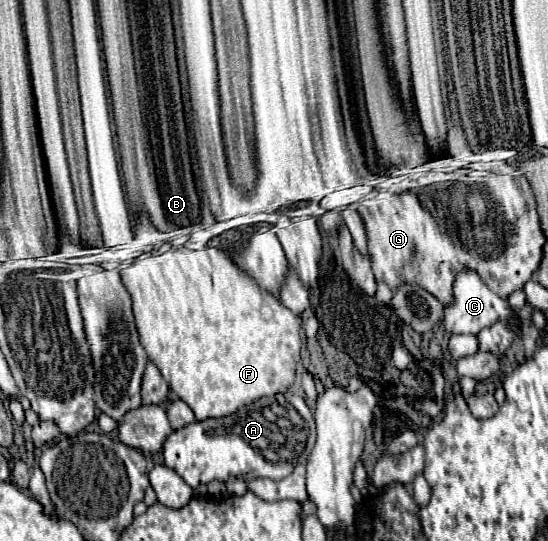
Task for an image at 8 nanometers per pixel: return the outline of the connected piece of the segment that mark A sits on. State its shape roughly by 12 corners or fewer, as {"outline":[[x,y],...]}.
{"outline":[[276,397],[174,431],[164,463],[190,487],[284,479],[316,425]]}

